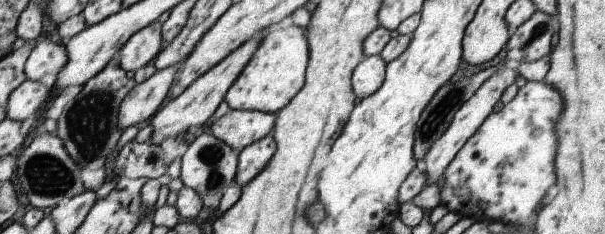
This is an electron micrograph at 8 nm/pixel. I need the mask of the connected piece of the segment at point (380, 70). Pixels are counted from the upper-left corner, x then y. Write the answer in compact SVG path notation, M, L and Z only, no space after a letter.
M378 55L367 56L357 64L350 79L353 95L357 99L369 97L381 87L385 66L386 63Z

